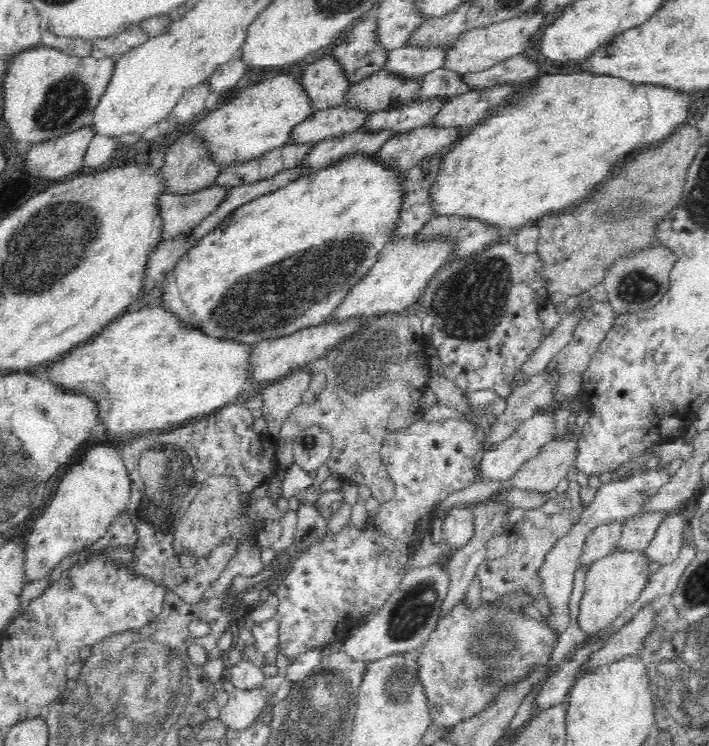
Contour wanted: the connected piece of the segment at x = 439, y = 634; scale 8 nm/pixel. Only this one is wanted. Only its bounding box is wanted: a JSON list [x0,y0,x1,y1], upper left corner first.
[416,600,557,727]

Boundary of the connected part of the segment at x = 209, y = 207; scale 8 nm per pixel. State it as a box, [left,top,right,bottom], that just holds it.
[161,182,232,240]

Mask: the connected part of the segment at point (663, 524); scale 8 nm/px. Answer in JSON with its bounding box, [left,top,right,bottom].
[643,512,686,566]

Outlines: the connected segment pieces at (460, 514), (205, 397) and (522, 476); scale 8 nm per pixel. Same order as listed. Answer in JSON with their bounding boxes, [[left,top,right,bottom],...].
[[442,507,473,549],[48,302,254,442],[503,422,580,494]]

